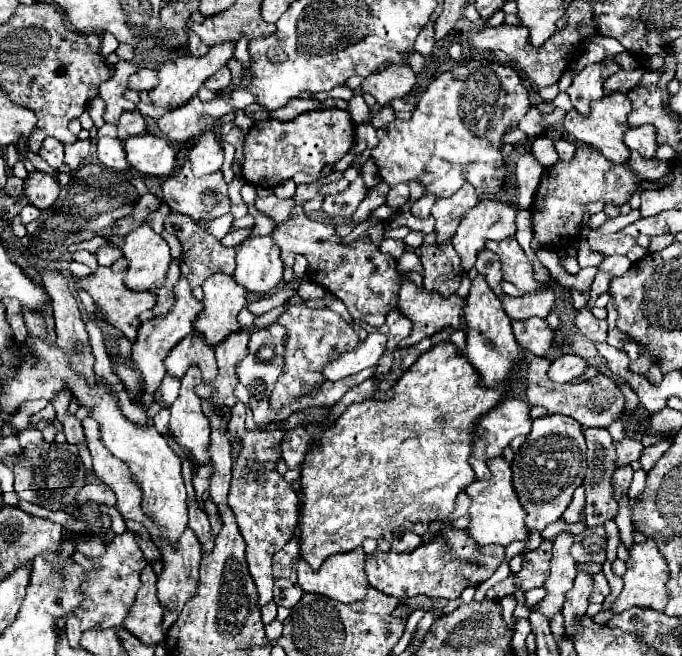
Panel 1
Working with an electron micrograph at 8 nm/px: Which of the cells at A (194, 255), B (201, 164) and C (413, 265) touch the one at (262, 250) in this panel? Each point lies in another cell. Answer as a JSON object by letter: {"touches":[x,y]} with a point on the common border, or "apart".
{"A":{"touches":[235,261]},"B":"apart","C":"apart"}

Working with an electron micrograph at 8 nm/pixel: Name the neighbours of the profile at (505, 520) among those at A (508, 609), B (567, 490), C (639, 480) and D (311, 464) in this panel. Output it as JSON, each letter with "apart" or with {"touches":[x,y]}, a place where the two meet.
{"A":"apart","B":{"touches":[518,498]},"C":"apart","D":{"touches":[469,484]}}

